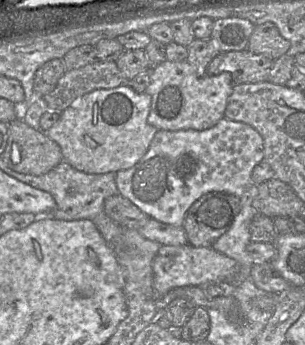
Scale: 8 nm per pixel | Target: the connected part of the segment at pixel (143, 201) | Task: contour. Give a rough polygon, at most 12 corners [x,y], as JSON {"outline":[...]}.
{"outline":[[223,117],[158,130],[116,173],[122,196],[182,227],[209,192],[241,198],[264,140]]}

